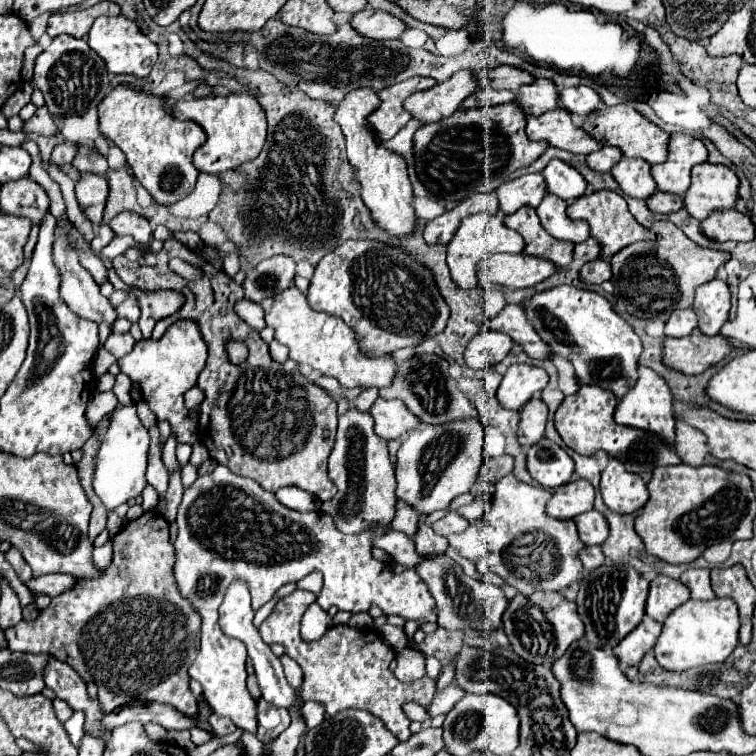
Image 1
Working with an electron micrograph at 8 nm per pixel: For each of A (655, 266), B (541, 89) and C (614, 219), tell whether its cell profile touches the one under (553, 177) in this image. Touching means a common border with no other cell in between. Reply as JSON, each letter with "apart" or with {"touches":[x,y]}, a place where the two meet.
{"A":"apart","B":"apart","C":{"touches":[576,198]}}

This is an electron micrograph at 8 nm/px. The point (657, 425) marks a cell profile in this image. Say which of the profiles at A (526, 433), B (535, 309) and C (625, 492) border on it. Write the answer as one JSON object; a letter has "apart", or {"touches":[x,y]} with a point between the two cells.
{"A":"apart","B":{"touches":[634,384]},"C":"apart"}

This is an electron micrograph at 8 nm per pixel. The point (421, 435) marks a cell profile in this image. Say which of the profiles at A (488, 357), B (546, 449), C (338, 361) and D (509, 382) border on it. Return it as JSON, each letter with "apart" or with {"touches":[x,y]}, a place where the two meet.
{"A":"apart","B":"apart","C":"apart","D":"apart"}

